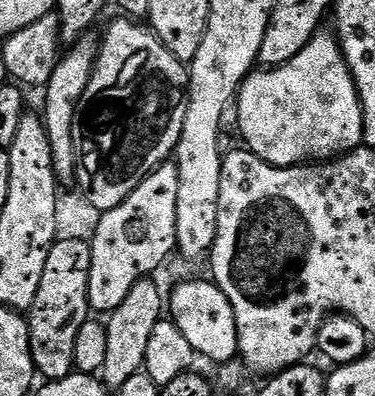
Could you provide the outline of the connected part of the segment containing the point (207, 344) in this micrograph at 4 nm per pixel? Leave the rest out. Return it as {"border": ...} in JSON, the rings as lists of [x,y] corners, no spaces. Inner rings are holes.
{"border":[[[213,280],[188,281],[180,284],[168,299],[168,311],[171,320],[177,323],[191,343],[197,356],[206,357],[208,360],[223,365],[238,357],[239,335],[236,327],[235,311]]]}

